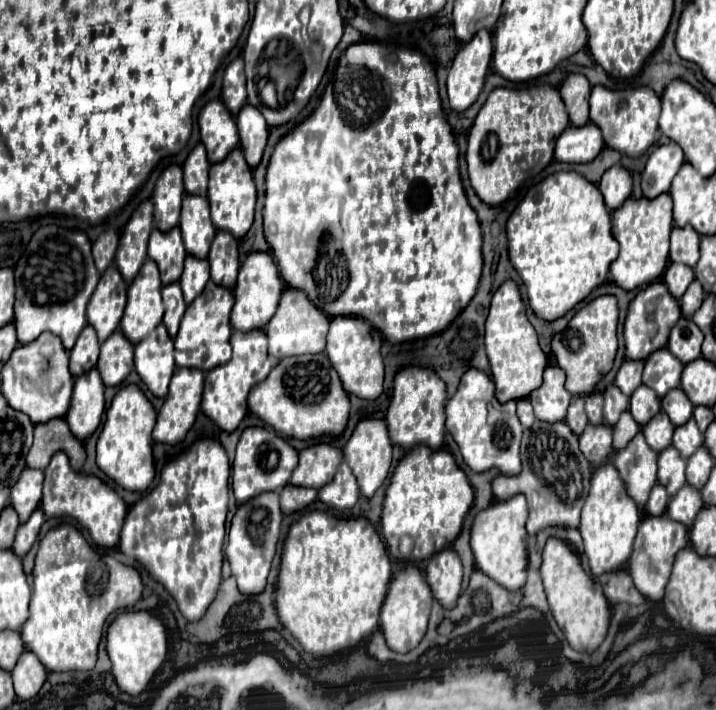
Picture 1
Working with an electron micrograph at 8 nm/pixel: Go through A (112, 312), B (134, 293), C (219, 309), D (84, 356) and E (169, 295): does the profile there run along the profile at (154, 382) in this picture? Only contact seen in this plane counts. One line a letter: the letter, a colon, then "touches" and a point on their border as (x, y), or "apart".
A: apart
B: touches (148, 333)
C: touches (174, 352)
D: apart
E: touches (167, 330)

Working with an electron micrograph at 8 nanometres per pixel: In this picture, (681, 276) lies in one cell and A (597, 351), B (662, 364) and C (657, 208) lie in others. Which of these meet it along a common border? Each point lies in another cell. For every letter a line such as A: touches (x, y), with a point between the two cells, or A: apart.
A: apart
B: apart
C: touches (664, 270)

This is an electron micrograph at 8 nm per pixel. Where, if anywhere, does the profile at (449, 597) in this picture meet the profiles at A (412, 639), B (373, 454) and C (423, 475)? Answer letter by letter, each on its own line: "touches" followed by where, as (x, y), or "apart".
A: touches (428, 584)
B: apart
C: touches (437, 552)

